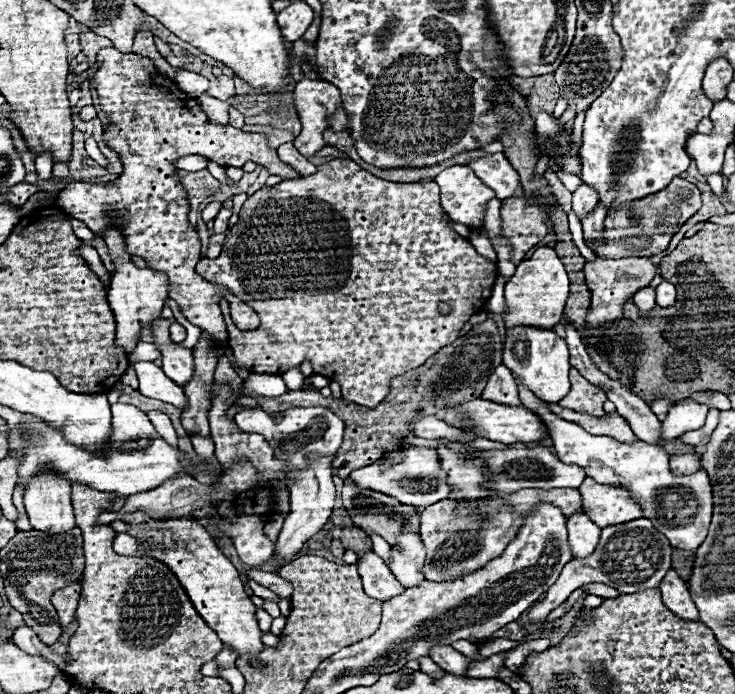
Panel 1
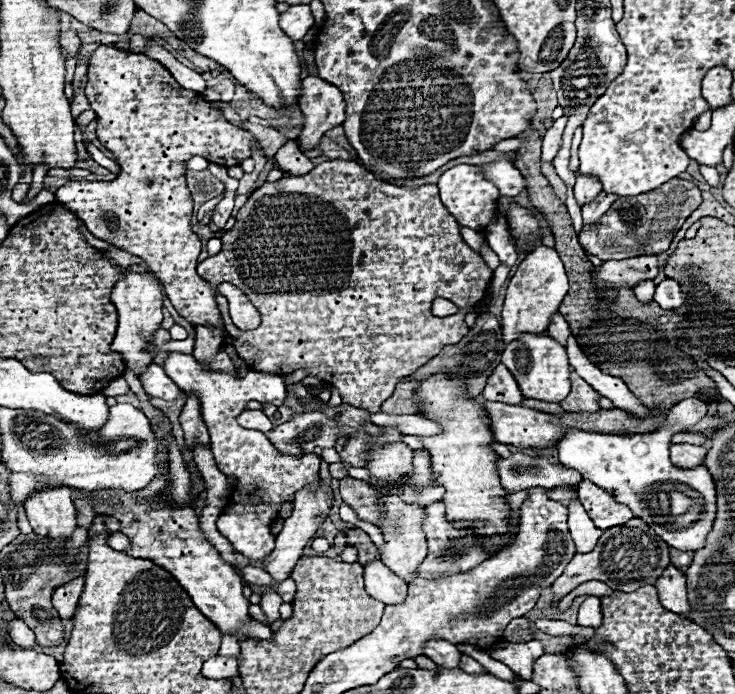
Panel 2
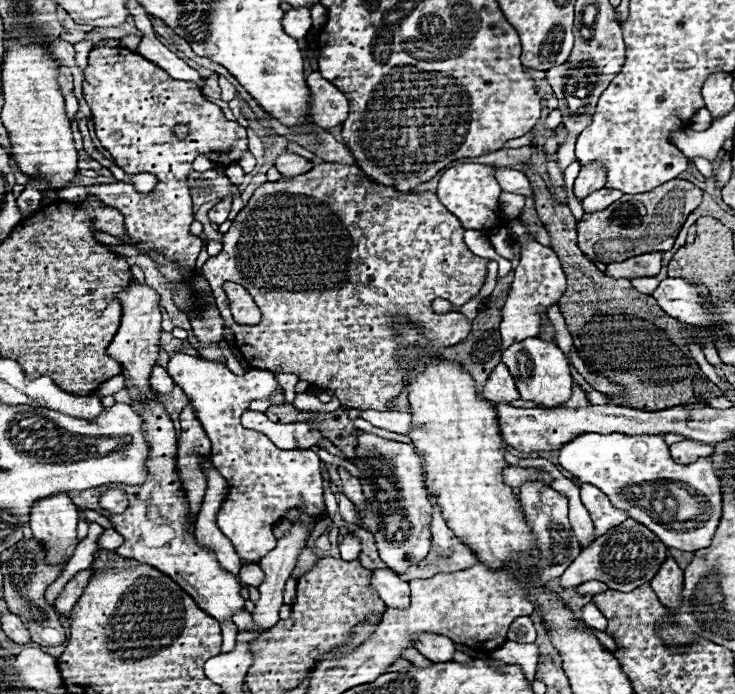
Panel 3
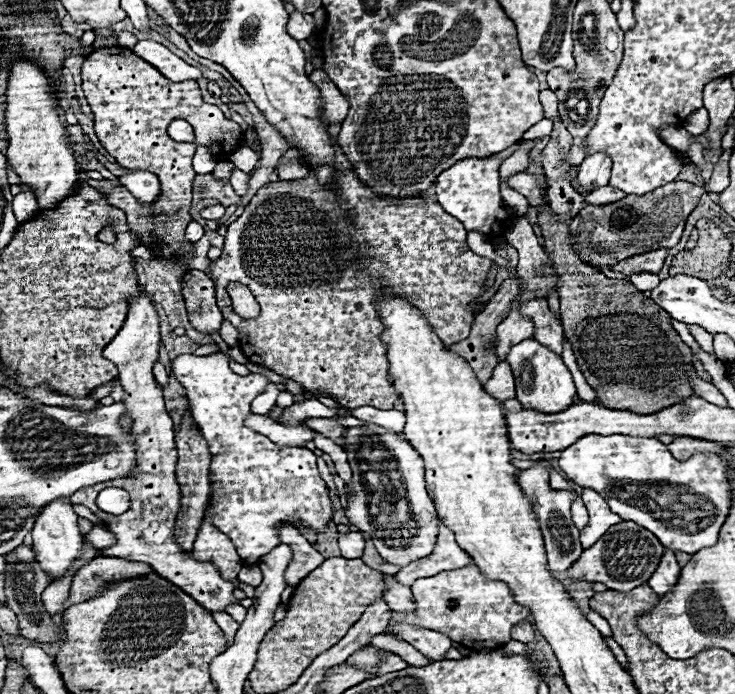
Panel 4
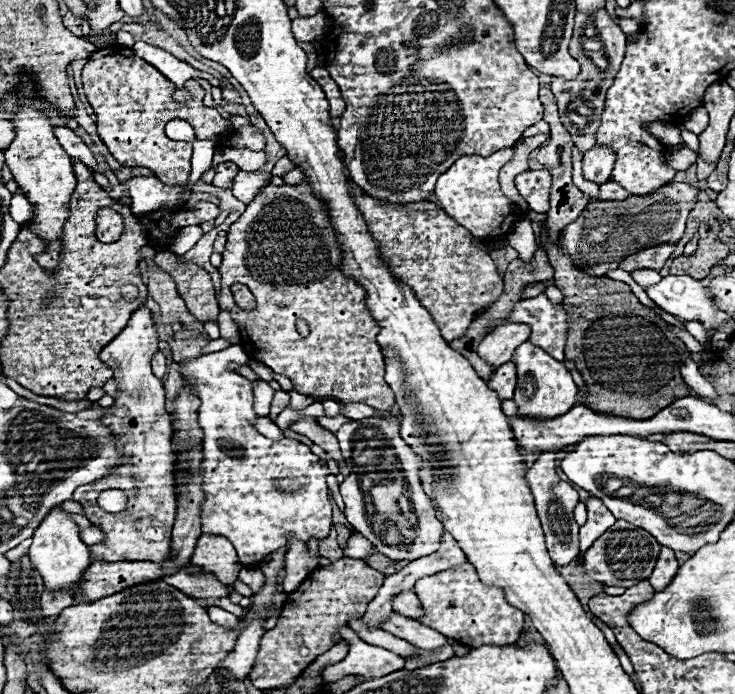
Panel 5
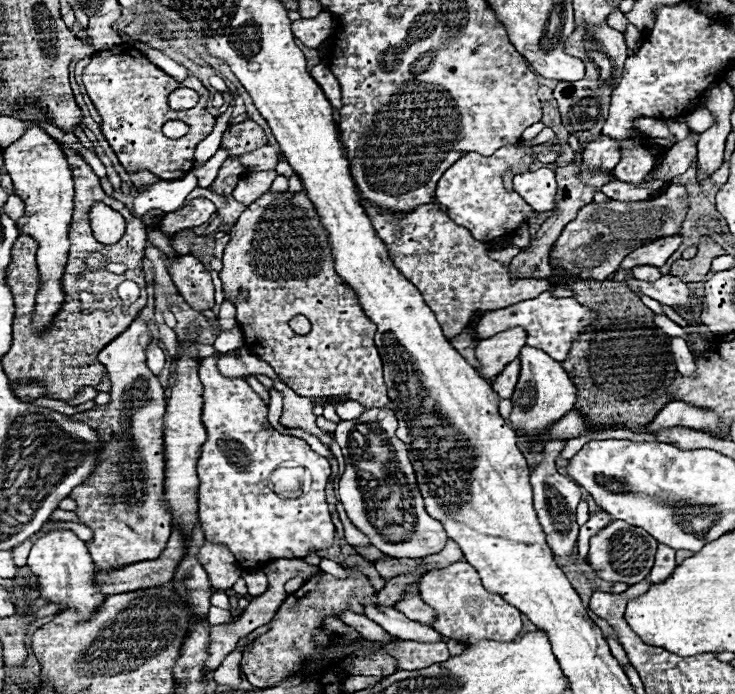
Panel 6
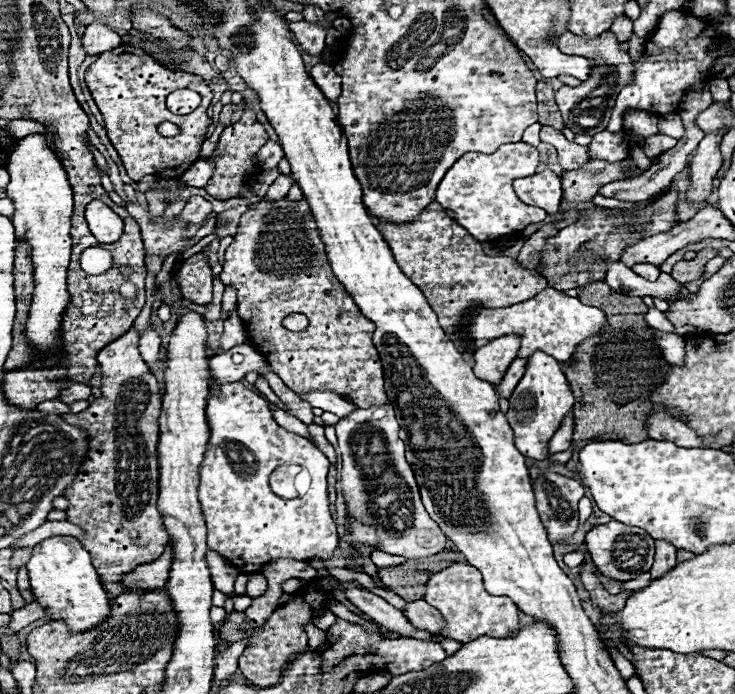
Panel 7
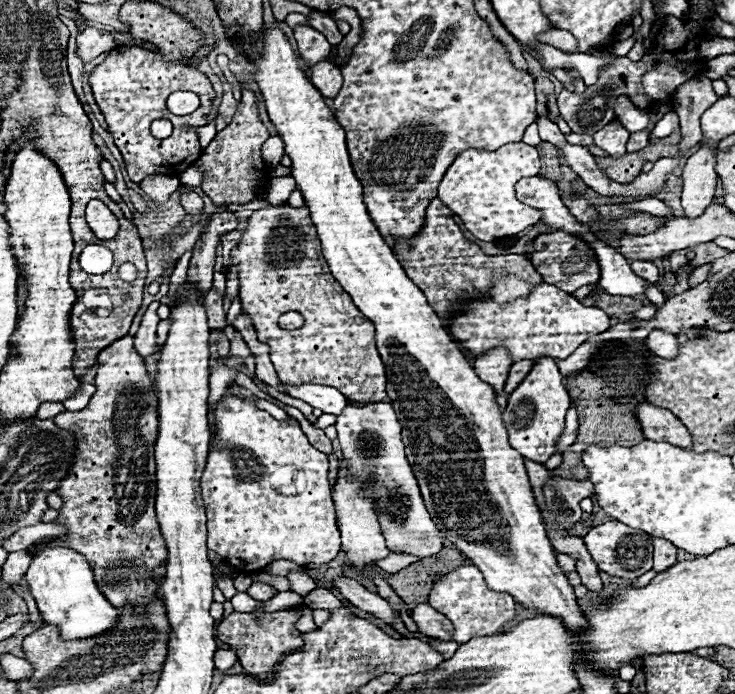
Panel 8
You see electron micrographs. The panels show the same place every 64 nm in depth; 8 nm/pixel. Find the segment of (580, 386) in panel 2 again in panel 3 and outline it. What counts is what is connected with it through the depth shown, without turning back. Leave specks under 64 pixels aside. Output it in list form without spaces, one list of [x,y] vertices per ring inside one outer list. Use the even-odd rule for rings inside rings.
[[[574,384],[574,388],[572,388],[572,398],[564,404],[566,408],[578,408],[578,406],[588,406],[590,402],[586,400],[586,394],[584,394],[584,390],[578,386],[578,384]]]

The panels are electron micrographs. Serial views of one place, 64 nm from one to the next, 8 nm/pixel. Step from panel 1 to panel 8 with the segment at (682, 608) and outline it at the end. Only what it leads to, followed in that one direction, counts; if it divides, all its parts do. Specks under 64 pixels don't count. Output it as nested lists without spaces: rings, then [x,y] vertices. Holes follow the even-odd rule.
[[[652,536],[652,544],[654,544],[654,570],[656,572],[664,572],[672,564],[676,564],[678,548],[674,544],[670,544],[664,538],[656,538],[656,536]]]

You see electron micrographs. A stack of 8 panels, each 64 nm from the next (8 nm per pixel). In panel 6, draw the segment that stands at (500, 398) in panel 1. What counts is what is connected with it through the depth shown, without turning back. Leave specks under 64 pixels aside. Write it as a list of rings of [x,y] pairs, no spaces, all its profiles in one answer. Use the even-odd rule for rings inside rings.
[[[516,358],[514,362],[510,362],[504,372],[492,382],[492,388],[502,396],[502,398],[510,398],[516,384],[518,384],[518,376],[520,376],[520,360]]]

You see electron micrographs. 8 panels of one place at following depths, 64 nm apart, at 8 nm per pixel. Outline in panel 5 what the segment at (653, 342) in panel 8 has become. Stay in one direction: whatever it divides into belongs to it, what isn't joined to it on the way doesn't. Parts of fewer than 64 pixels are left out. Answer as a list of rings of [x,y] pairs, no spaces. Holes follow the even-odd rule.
[[[688,356],[688,358],[684,358],[684,364],[680,366],[680,372],[682,372],[682,376],[684,376],[686,384],[688,384],[688,386],[692,386],[698,394],[702,394],[702,396],[706,396],[706,398],[718,398],[716,390],[712,388],[712,384],[710,384],[710,382],[706,382],[706,380],[704,380],[704,376],[698,372],[696,362],[694,362],[690,356]]]

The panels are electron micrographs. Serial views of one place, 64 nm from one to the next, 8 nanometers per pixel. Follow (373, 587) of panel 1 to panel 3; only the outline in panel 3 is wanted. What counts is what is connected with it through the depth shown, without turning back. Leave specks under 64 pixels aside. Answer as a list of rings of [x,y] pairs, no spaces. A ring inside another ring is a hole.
[[[372,570],[372,586],[388,608],[408,608],[410,588],[408,582],[402,582],[396,572]]]

